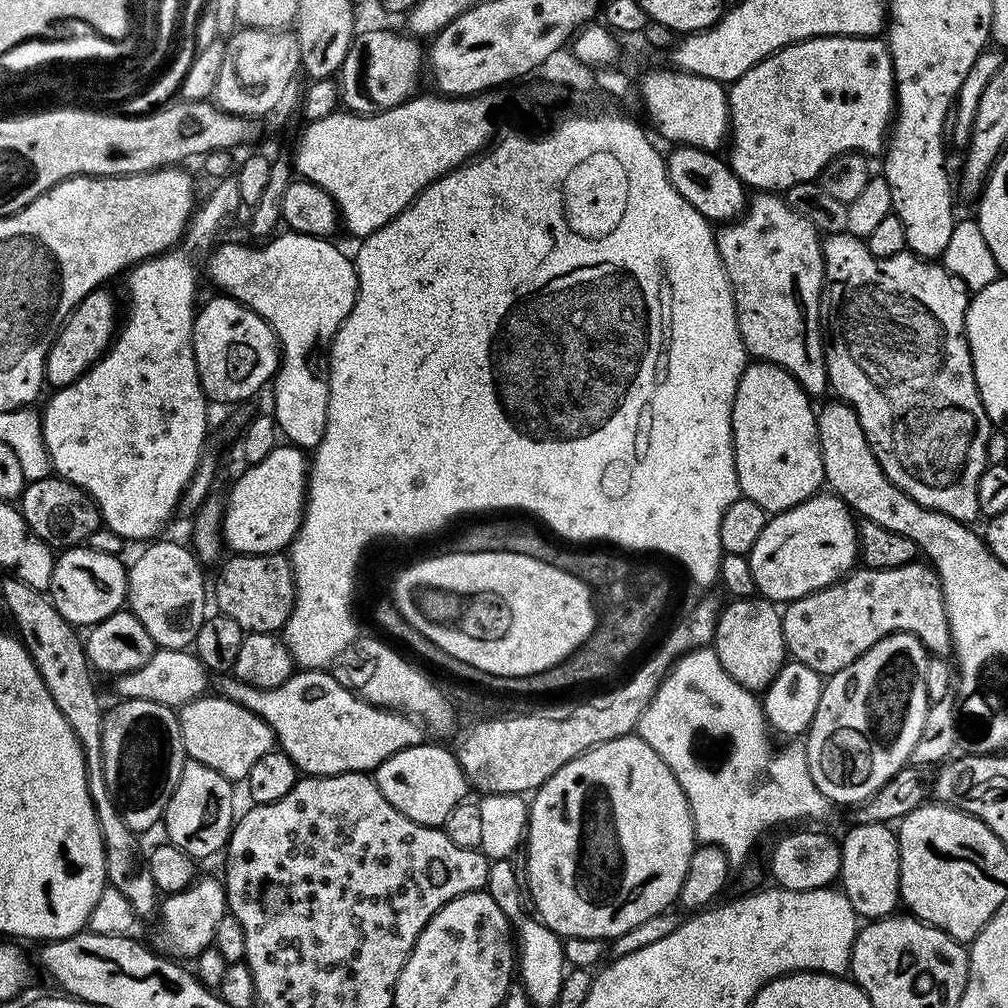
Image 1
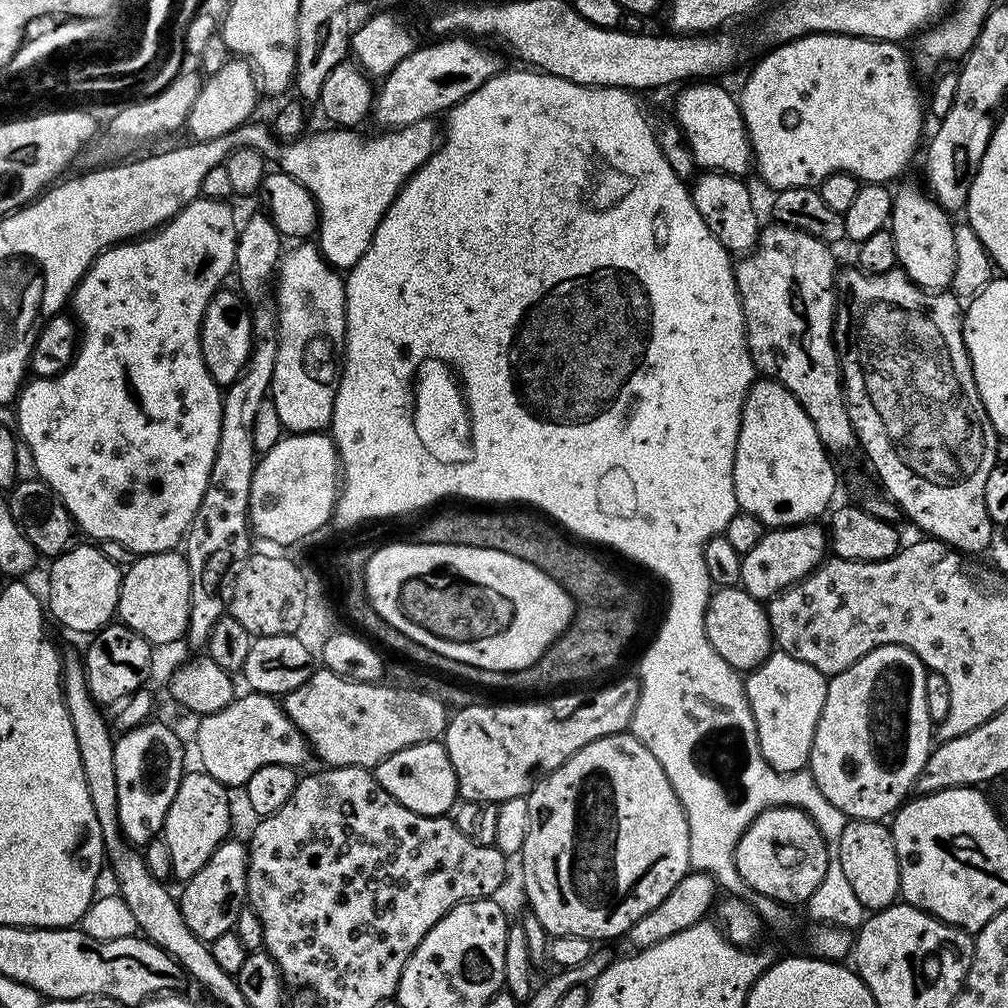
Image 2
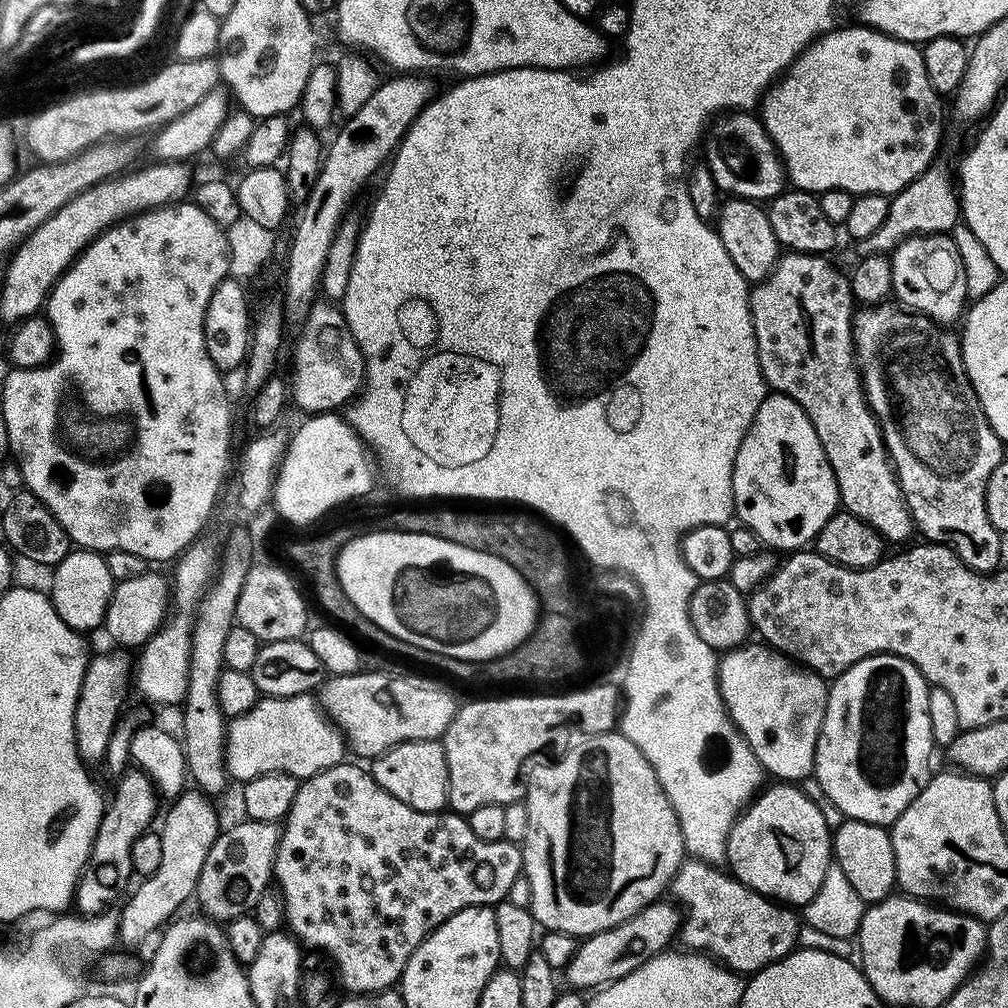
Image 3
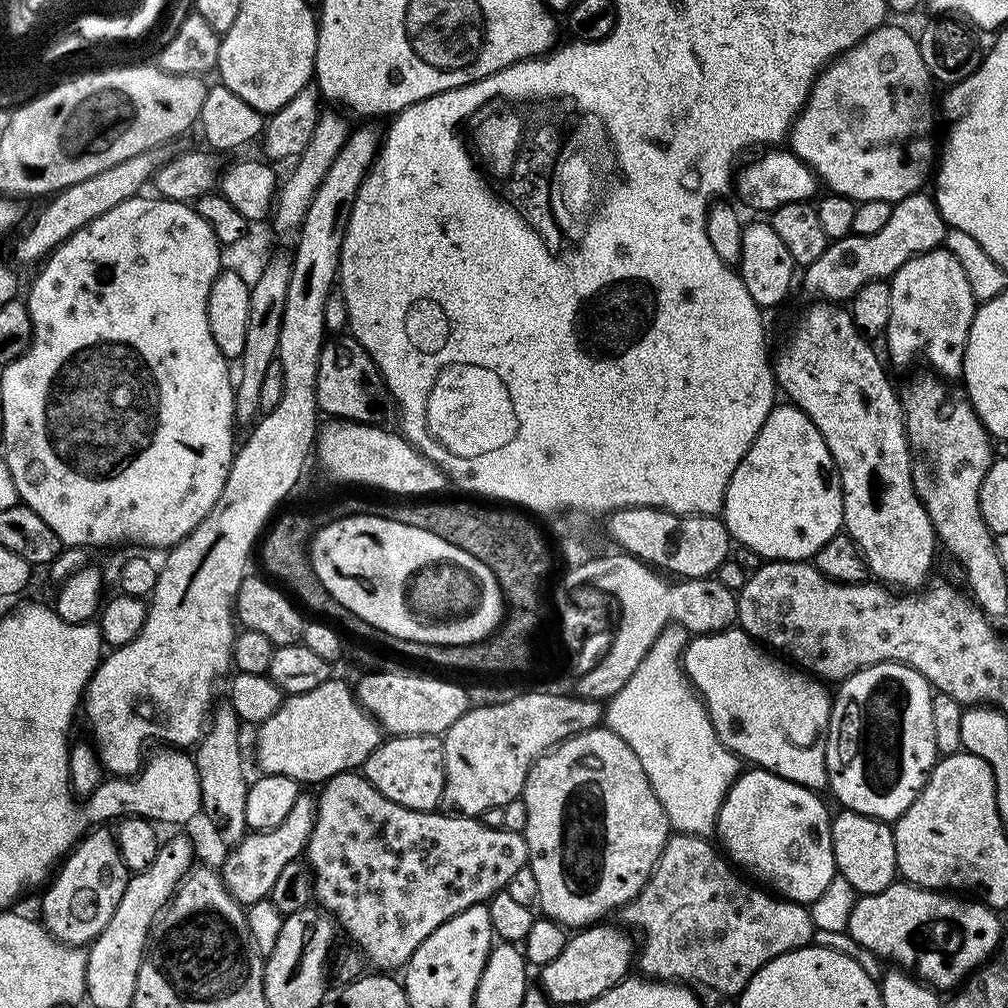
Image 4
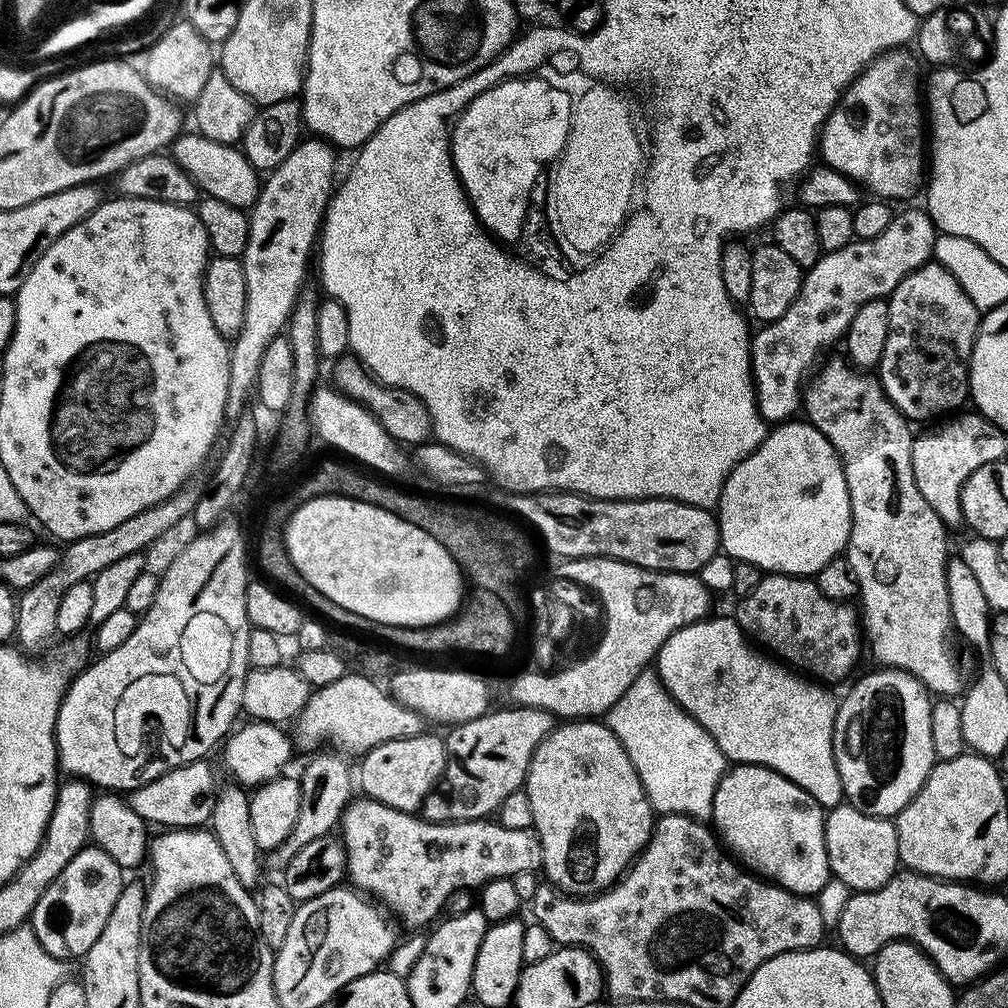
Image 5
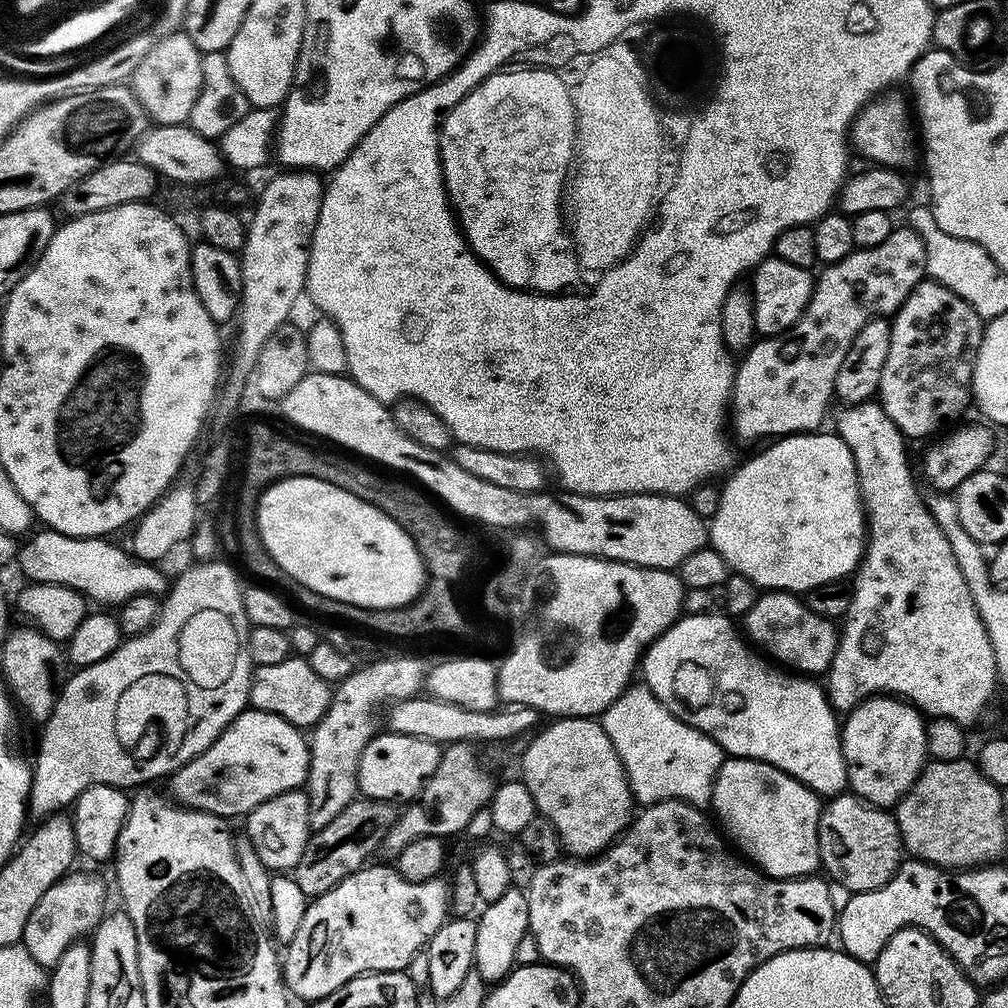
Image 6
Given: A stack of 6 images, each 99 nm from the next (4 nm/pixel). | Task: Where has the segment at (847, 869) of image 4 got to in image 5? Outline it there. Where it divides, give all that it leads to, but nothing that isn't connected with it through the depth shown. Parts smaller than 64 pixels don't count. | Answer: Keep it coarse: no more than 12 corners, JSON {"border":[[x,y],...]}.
{"border":[[845,802],[825,815],[831,875],[852,892],[901,867],[895,823]]}

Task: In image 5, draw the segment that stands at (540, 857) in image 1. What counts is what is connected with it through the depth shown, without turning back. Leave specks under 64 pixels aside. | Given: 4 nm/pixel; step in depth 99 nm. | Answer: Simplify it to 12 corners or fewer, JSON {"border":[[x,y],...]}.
{"border":[[596,718],[553,727],[522,791],[542,872],[587,898],[627,872],[654,809]]}

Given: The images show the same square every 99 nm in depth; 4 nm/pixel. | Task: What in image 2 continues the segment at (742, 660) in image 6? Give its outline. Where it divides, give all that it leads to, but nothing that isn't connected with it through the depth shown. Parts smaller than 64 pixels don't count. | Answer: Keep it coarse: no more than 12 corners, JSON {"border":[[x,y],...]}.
{"border":[[779,650],[744,692],[771,768],[809,767],[828,680]]}

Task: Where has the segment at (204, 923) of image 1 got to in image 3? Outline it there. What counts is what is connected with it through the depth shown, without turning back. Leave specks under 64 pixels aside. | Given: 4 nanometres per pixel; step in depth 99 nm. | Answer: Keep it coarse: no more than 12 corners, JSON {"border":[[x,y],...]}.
{"border":[[247,818],[217,836],[195,903],[249,915],[274,880],[281,825]]}

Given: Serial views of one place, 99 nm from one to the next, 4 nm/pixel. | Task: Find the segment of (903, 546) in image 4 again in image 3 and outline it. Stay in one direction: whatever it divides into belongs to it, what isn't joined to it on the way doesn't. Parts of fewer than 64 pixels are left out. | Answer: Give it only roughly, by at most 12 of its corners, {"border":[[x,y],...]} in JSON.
{"border":[[785,251],[749,291],[760,373],[798,402],[843,511],[914,532],[852,347],[852,281]]}

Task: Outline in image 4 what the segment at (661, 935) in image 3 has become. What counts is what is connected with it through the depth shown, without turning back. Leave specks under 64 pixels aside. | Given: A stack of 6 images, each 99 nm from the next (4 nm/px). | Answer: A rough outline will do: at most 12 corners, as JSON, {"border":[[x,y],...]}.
{"border":[[597,922],[573,931],[538,986],[587,1006],[634,968],[634,940]]}

